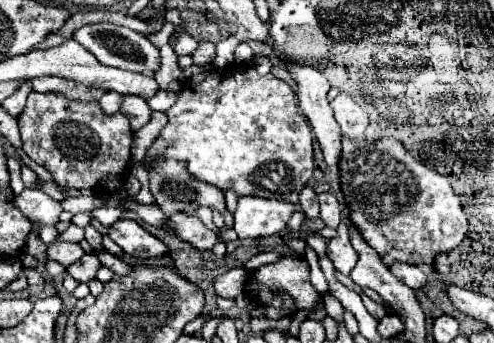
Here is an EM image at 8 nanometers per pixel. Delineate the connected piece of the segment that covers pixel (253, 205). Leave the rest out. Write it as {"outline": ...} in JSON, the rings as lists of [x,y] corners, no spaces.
{"outline":[[[240,197],[238,209],[234,213],[234,231],[240,239],[276,235],[286,227],[294,213],[296,207],[286,201]]]}

